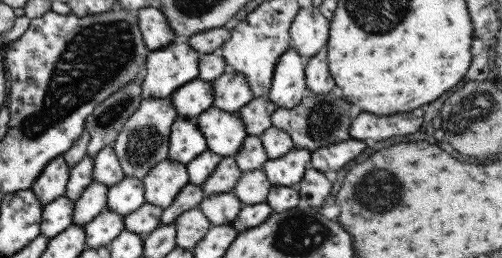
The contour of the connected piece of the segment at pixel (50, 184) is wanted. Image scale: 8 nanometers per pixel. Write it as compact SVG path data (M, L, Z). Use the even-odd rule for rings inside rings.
M55 157L45 165L45 168L33 181L30 191L33 192L33 196L42 207L57 199L58 196L64 195L68 171L63 157Z

